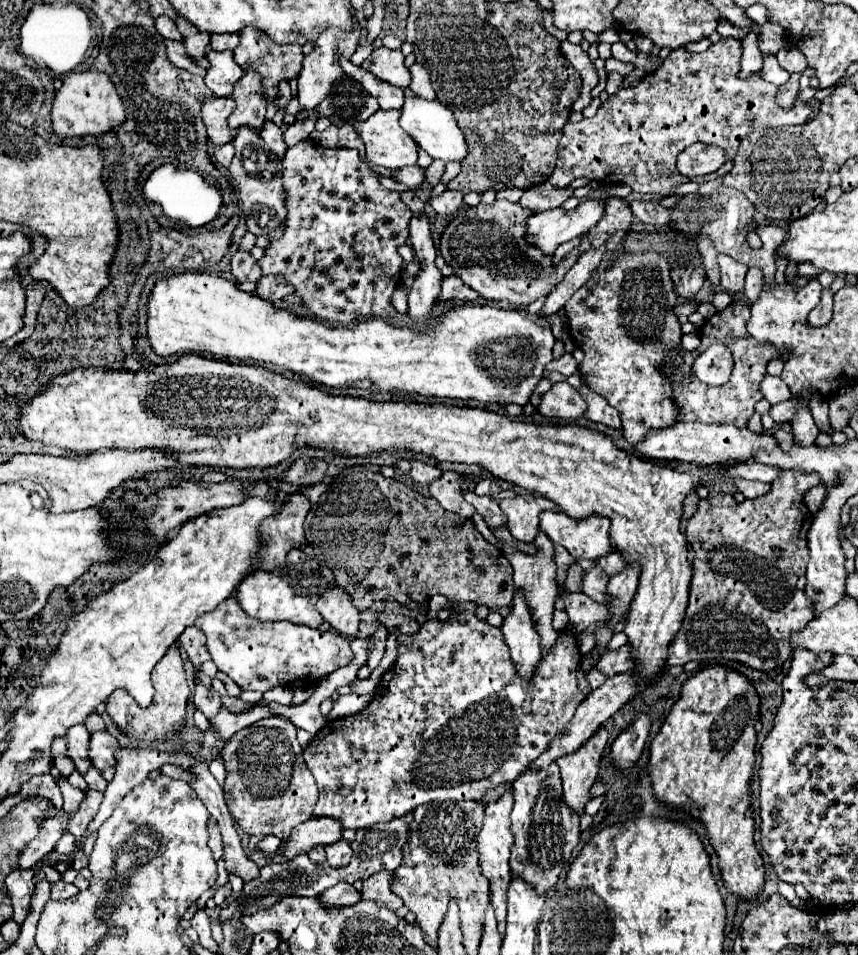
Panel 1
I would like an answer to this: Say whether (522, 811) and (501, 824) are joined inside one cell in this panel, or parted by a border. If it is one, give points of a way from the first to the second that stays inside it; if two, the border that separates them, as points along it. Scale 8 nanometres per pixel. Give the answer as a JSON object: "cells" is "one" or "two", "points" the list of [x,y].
{"cells":"two","points":[[512,790],[514,805],[510,818],[512,821],[511,831],[514,843],[511,847],[509,859],[512,876]]}

